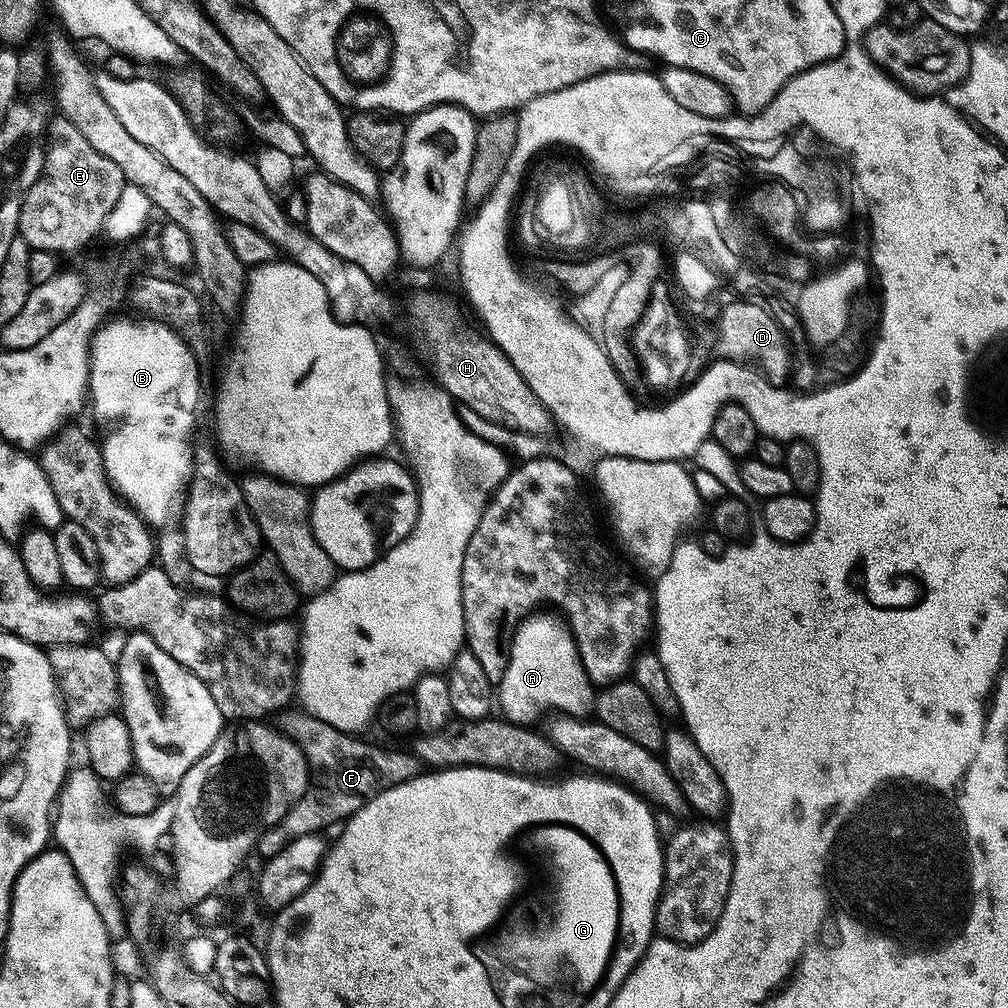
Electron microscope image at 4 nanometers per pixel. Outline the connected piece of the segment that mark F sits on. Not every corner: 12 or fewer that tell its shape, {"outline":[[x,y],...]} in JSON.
{"outline":[[306,711],[278,727],[315,786],[257,840],[264,858],[422,772]]}

